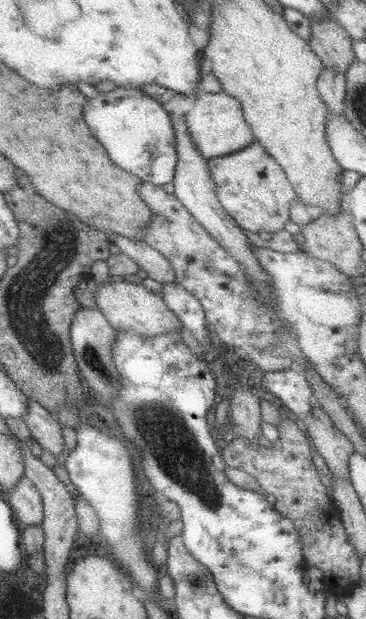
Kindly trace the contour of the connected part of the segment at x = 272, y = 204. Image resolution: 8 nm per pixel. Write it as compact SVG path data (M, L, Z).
M254 140L244 150L211 158L208 168L220 203L240 227L251 233L260 230L274 233L285 228L290 220L291 203L299 199L298 194L285 171L265 152L260 142Z

